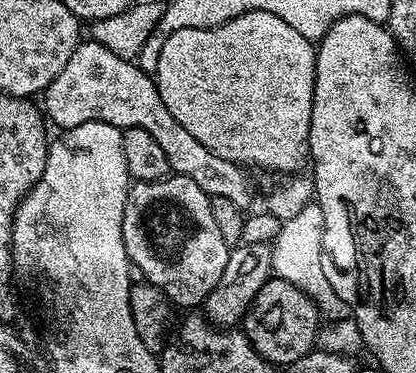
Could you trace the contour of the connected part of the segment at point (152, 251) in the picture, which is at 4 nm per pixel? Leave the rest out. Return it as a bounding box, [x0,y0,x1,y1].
[123,176,231,306]

